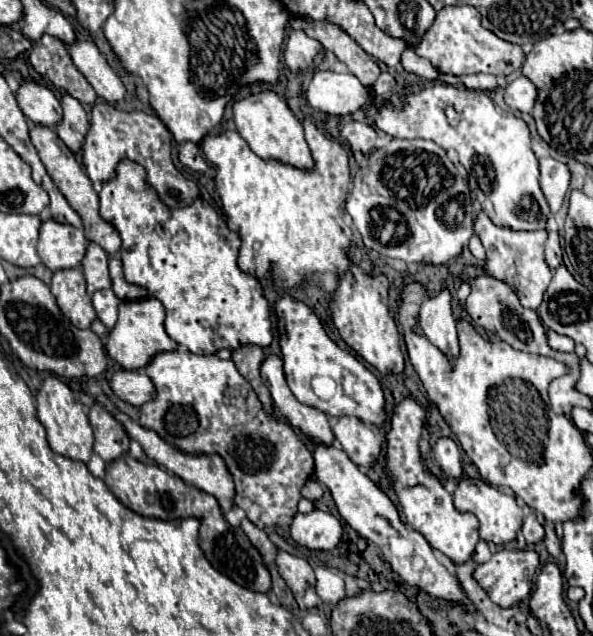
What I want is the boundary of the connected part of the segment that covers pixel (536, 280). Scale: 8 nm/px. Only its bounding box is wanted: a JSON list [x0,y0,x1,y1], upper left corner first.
[474,211,552,309]

